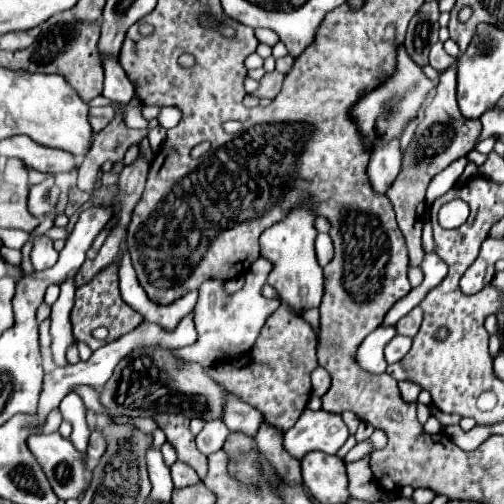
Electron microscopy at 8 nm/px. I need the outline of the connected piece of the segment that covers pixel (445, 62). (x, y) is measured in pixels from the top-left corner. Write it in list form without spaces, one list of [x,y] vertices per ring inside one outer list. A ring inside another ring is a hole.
[[[437,41],[437,43],[431,47],[431,53],[429,53],[429,65],[435,67],[437,73],[443,73],[443,71],[445,71],[449,65],[453,65],[453,63],[457,63],[457,59],[451,57],[451,55],[447,55],[445,49],[443,49],[443,43]]]

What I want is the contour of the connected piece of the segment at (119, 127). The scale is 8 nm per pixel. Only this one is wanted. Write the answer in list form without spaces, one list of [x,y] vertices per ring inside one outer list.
[[[117,113],[115,119],[93,137],[93,145],[89,153],[85,155],[85,161],[79,167],[79,177],[77,177],[77,187],[81,191],[93,191],[101,165],[105,161],[117,163],[125,157],[125,151],[131,145],[139,145],[143,141],[143,131],[141,129],[129,129],[121,115]]]

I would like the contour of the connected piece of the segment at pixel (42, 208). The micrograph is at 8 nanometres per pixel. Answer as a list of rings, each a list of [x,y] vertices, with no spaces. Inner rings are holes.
[[[49,175],[43,183],[33,185],[29,189],[28,194],[28,209],[35,215],[35,217],[43,217],[47,213],[51,213],[59,201],[59,187],[55,185],[55,177]]]

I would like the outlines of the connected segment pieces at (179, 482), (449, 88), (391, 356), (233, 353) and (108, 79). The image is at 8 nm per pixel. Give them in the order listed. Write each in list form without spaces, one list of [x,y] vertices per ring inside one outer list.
[[[175,461],[171,465],[171,475],[173,475],[175,487],[187,487],[187,485],[193,485],[193,483],[201,481],[197,477],[197,473],[187,463],[183,463],[183,461]]]
[[[455,65],[449,67],[441,77],[439,85],[435,89],[435,97],[431,103],[427,103],[423,111],[423,119],[417,125],[415,137],[411,139],[409,147],[403,153],[403,163],[397,179],[385,193],[389,201],[395,207],[399,229],[407,241],[409,249],[409,265],[419,265],[423,261],[423,247],[421,247],[421,229],[425,219],[425,191],[429,181],[441,173],[445,167],[449,167],[455,159],[465,157],[469,151],[475,149],[477,137],[481,133],[481,121],[479,119],[465,119],[457,107],[455,101],[455,87],[457,87],[457,69]]]
[[[403,335],[393,337],[393,339],[389,341],[389,345],[385,347],[387,363],[397,363],[397,361],[401,361],[401,359],[407,355],[407,351],[411,349],[411,343],[413,343],[411,337],[403,337]]]
[[[259,257],[247,271],[247,281],[243,289],[229,295],[223,289],[221,279],[207,279],[199,287],[199,301],[195,305],[195,327],[199,333],[199,339],[185,349],[177,349],[173,355],[179,363],[199,363],[201,367],[211,367],[215,363],[241,357],[251,351],[255,345],[255,339],[259,337],[261,327],[265,325],[265,319],[275,311],[281,303],[277,299],[265,299],[261,295],[261,287],[267,281],[267,275],[271,271],[271,263],[263,257]]]
[[[105,59],[105,89],[103,95],[115,103],[129,103],[135,89],[129,83],[129,77],[125,75],[123,67],[117,59]]]

